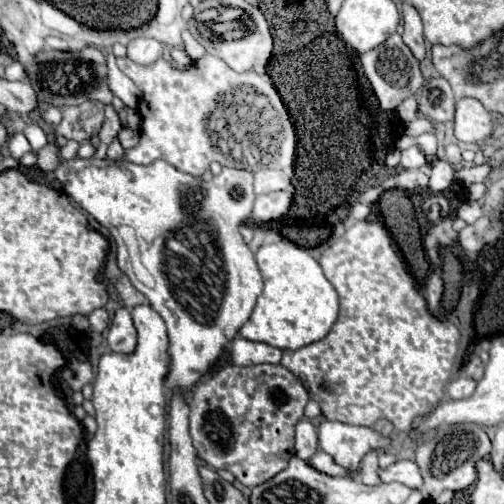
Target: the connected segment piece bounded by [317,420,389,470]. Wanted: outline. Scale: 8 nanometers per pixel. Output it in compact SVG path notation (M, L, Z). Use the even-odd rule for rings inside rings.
M321 420L317 434L319 448L323 448L327 454L333 454L335 462L347 466L349 470L359 468L367 450L383 450L389 446L389 438L381 438L381 434L371 428L333 420Z

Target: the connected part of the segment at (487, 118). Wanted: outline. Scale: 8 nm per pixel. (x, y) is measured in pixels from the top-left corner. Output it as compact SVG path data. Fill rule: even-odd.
M461 98L455 112L455 136L461 142L483 142L493 132L493 116L475 98Z

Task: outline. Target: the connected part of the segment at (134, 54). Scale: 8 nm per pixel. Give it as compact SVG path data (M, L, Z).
M135 38L127 44L127 56L137 64L147 66L163 56L163 46L153 38Z

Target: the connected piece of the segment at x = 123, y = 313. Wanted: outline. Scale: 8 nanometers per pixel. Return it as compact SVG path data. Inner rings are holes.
M127 308L115 310L115 316L109 324L107 332L107 342L113 352L129 352L137 344L137 332L131 320L131 312Z

